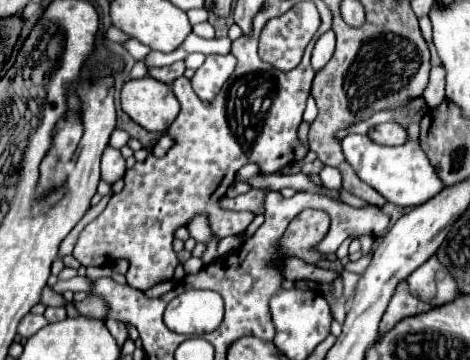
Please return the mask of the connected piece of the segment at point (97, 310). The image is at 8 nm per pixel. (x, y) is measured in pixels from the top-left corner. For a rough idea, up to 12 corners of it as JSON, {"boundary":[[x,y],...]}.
{"boundary":[[97,297],[75,303],[79,315],[103,319],[105,305]]}

